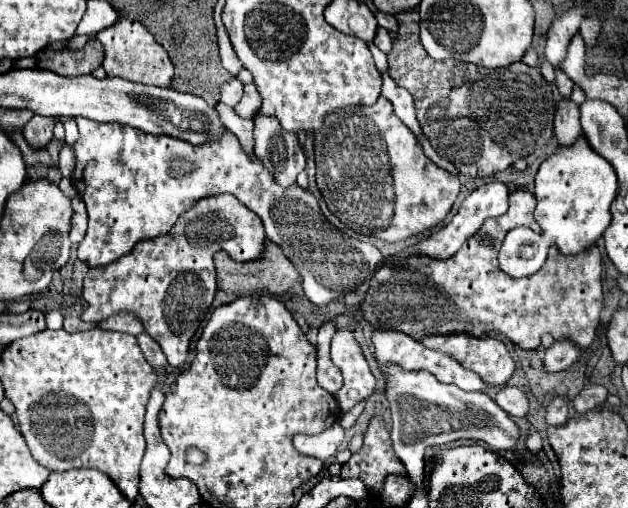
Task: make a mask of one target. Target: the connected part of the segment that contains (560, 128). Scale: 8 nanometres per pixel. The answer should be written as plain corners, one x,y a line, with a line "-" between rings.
561,100
555,112
555,138
559,146
567,148
575,144
583,136
581,122
579,122
579,108
569,100

